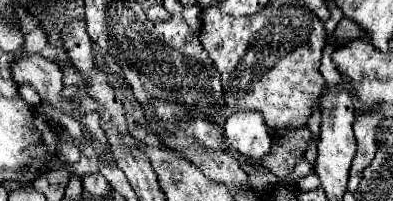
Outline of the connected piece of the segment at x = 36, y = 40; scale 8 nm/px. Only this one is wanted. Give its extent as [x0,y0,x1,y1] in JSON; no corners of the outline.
[23,26,47,55]

